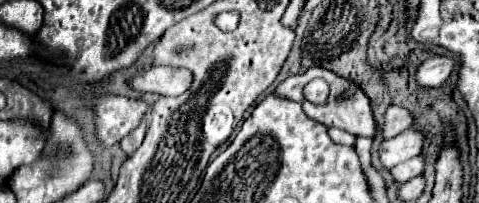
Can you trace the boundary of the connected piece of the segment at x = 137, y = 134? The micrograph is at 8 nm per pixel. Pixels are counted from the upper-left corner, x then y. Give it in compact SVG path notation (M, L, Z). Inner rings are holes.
M144 115L140 125L120 142L121 149L126 156L133 153L141 145L146 129L147 120L146 115Z

